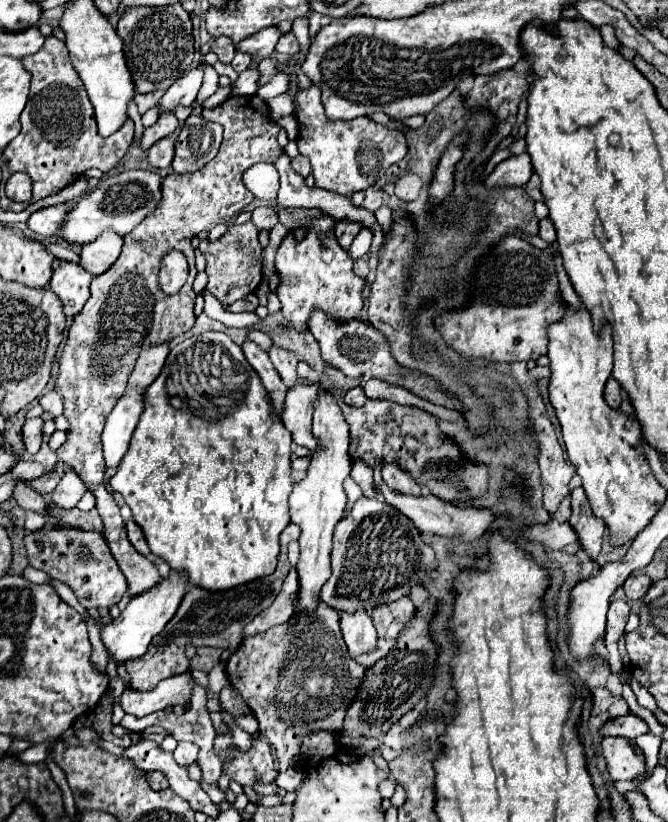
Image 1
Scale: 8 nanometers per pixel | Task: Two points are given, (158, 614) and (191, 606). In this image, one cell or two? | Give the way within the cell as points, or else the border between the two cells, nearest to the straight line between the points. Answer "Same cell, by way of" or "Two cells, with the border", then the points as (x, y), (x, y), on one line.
Two cells, with the border (125, 663), (127, 660), (139, 659), (147, 652), (151, 640), (163, 631), (163, 628), (177, 613), (190, 585)

